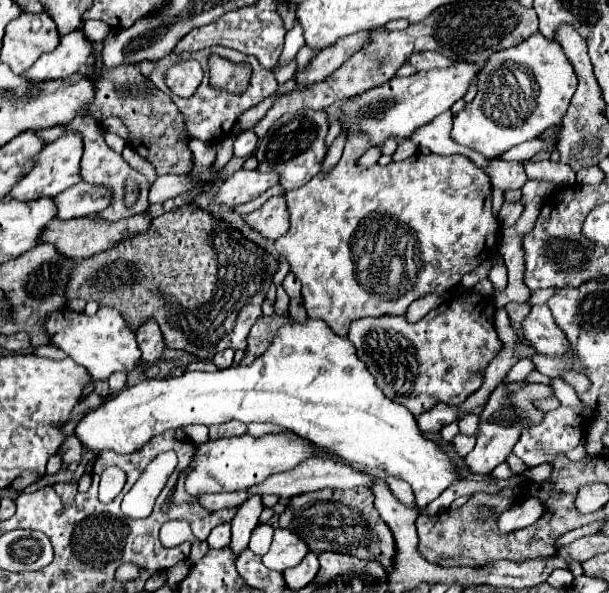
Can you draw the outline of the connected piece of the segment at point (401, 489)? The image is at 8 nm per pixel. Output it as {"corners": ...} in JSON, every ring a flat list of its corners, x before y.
{"corners":[[382,475,382,479,388,481,392,493,394,493,394,495,396,495,396,497,406,505,406,507,412,507,412,509,420,515,420,507,416,505,416,499,414,499,412,489,408,487,408,483,404,483,404,481,400,481,400,479,388,479,388,475]]}

